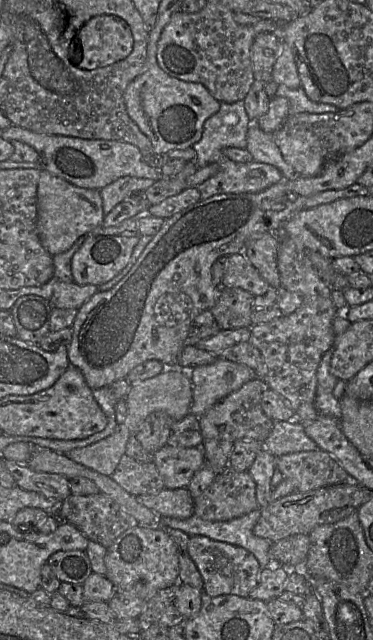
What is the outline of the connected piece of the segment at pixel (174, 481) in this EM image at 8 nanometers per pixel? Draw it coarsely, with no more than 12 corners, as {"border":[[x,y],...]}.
{"border":[[162,447],[153,463],[165,489],[187,488],[201,448]]}

